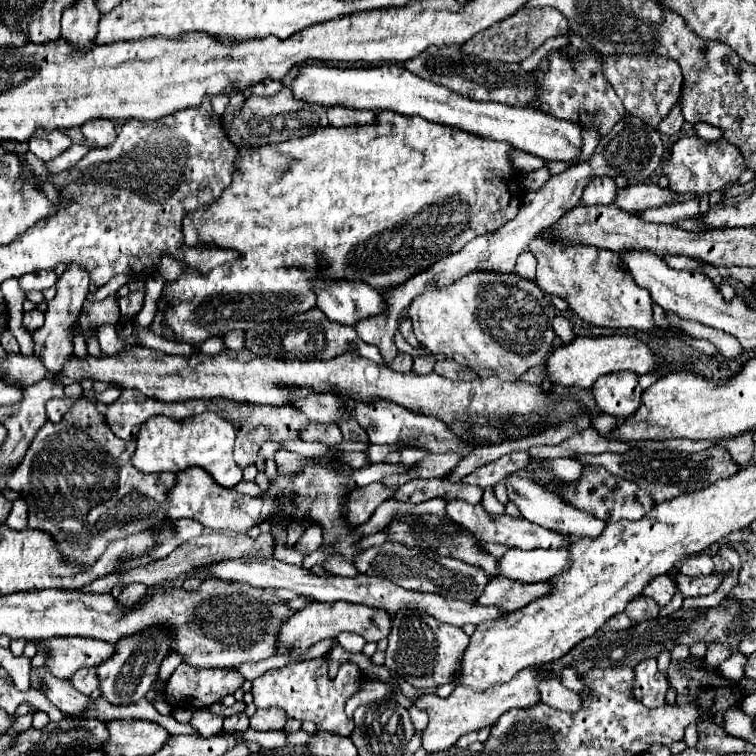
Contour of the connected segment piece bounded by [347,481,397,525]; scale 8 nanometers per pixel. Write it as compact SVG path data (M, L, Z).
M375 481L365 487L355 487L349 495L349 509L347 509L347 521L353 525L365 523L379 503L385 499L391 499L395 495L397 487L387 487L383 481Z

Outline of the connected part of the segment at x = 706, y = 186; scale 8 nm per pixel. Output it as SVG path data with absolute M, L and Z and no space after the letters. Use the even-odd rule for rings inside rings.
M681 137L671 149L671 159L663 167L663 173L669 177L669 187L677 193L711 193L727 183L733 183L741 177L741 173L747 169L747 163L743 161L741 151L729 143L727 139L721 141L701 141L701 137Z

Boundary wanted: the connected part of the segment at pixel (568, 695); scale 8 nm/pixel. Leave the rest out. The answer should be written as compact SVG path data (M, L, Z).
M549 677L549 681L541 681L541 701L567 713L577 713L583 707L581 695L563 687L559 681L553 681L553 677Z

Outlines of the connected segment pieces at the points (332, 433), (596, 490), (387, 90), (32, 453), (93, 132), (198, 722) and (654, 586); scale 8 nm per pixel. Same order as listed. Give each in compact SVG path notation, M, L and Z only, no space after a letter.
M311 421L307 425L307 429L299 431L299 439L319 441L319 443L323 443L327 447L335 447L335 445L339 445L343 441L341 431L339 431L339 427L335 423L315 423L315 421Z
M585 467L585 473L579 479L579 483L567 485L561 495L567 501L571 501L573 505L579 505L579 509L589 511L603 521L621 521L621 519L637 521L637 519L645 517L649 513L649 509L653 507L651 497L643 489L633 485L633 481L613 477L605 469L597 469L597 467Z
M389 63L379 67L361 67L361 69L335 69L325 65L305 65L299 69L299 75L291 83L291 93L299 101L317 103L317 105L345 105L353 109L371 109L381 111L389 109L403 115L419 115L427 121L437 121L443 125L459 127L483 137L505 139L513 147L527 151L531 155L543 157L545 161L575 161L581 155L583 137L581 127L573 121L555 119L543 111L533 111L527 107L511 107L501 103L481 103L465 99L449 89L425 81L409 73L403 65Z
M99 395L95 399L81 397L73 403L69 413L59 423L47 421L45 427L35 435L31 441L21 465L17 467L17 473L9 479L9 487L17 493L23 493L27 505L29 505L29 527L49 533L59 553L75 563L77 567L91 567L97 557L101 557L109 545L109 541L127 537L141 531L153 531L159 537L159 543L167 537L177 535L177 527L173 519L167 517L169 507L169 491L173 489L177 475L175 473L141 473L131 463L133 451L135 451L135 439L123 441L113 435L109 425L105 423L105 417L97 411Z
M91 121L89 125L81 125L81 133L95 147L109 147L117 137L113 121Z
M199 709L193 719L191 719L191 727L203 735L203 737L209 737L209 735L217 735L221 733L223 729L223 717L221 715L211 715L207 709Z
M659 575L649 581L649 585L643 589L643 595L655 599L661 607L665 607L675 595L675 583L669 575Z

